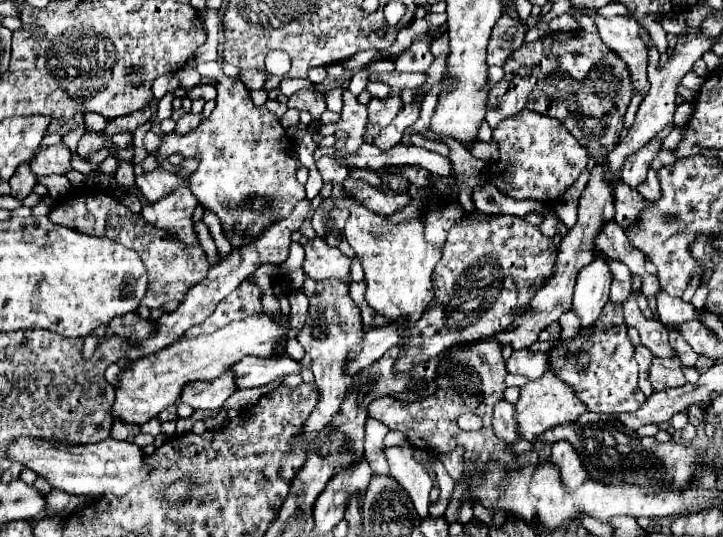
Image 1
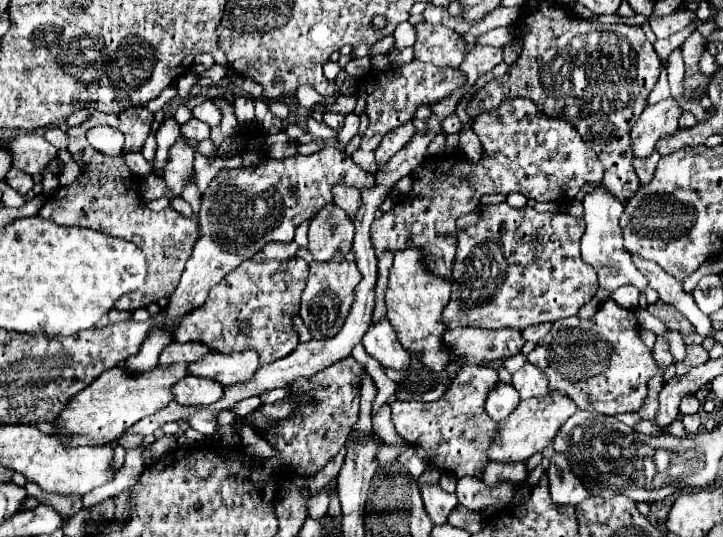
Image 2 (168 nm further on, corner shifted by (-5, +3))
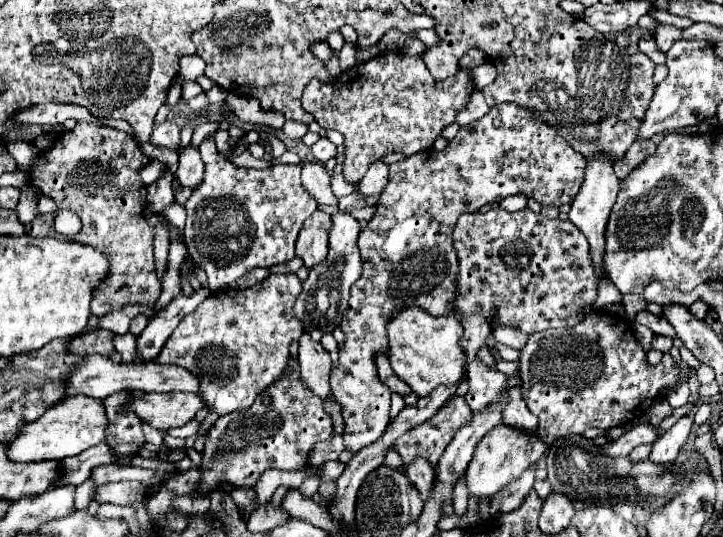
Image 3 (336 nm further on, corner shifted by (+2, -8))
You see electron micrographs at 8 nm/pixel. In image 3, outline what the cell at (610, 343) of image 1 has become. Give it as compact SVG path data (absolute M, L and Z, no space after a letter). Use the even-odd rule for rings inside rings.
M591 311L585 321L571 329L549 329L529 335L529 343L521 349L519 373L521 395L529 411L539 419L539 439L551 445L561 437L579 435L589 427L607 431L641 417L665 389L679 385L681 367L669 353L663 355L659 365L651 367L645 361L645 351L635 339L635 331L627 319L609 311Z

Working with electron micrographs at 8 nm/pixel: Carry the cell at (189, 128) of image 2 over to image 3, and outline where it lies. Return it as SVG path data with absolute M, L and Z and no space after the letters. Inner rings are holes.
M185 147L179 153L179 167L175 173L175 179L179 181L181 187L191 187L195 189L201 179L203 179L203 161L197 149L193 147Z

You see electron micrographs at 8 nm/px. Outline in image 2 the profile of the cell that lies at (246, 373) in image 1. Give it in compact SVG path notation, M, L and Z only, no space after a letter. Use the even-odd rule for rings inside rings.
M244 350L236 354L212 354L204 356L200 362L192 364L190 372L194 376L208 376L220 380L224 386L248 382L254 378L260 362L256 352Z

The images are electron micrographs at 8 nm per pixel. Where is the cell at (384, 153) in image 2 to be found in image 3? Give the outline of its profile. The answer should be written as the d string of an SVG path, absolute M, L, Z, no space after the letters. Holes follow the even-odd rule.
M377 161L369 167L365 177L357 183L357 189L363 197L373 197L383 191L387 179L389 179L389 167L383 161Z

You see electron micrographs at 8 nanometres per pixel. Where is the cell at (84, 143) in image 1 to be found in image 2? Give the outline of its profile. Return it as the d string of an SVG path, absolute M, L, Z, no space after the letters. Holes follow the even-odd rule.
M128 108L120 114L104 114L104 112L98 112L98 110L90 110L92 112L92 118L76 128L70 128L68 130L68 136L70 136L70 144L68 144L68 150L72 152L74 160L82 164L82 174L68 186L62 186L58 192L52 194L52 198L40 208L38 214L42 214L46 220L54 220L56 224L60 226L84 226L84 228L90 228L90 230L98 230L98 232L104 232L104 234L110 234L110 236L116 236L116 238L124 238L124 240L130 240L134 242L144 254L146 254L146 262L148 262L148 276L146 276L146 284L142 286L142 290L136 290L136 292L130 292L126 296L122 296L118 302L116 302L116 308L120 310L126 310L126 312L134 312L138 308L144 308L152 302L158 302L162 296L172 296L172 292L176 290L176 284L180 282L180 276L182 276L182 270L184 270L184 264L188 262L188 256L192 256L192 248L196 244L196 240L200 238L200 224L196 218L188 218L180 212L172 212L172 210L162 210L162 212L152 212L152 210L146 210L146 208L140 208L140 184L138 184L138 176L134 176L128 166L124 164L122 156L128 154L128 152L140 152L146 138L148 138L148 132L150 132L150 124L154 120L154 114L146 108ZM98 124L106 124L106 126L112 126L112 128L118 128L124 136L126 136L126 144L124 144L124 150L120 156L104 156L100 152L96 152L94 148L88 146L88 140L86 140L86 130L92 128L92 126L98 126Z

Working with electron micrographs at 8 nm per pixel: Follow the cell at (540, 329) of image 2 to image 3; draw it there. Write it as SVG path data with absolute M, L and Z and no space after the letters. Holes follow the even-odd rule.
M493 327L491 329L491 335L499 341L499 343L505 343L517 351L521 351L527 343L527 335L523 331L517 331L515 327Z

